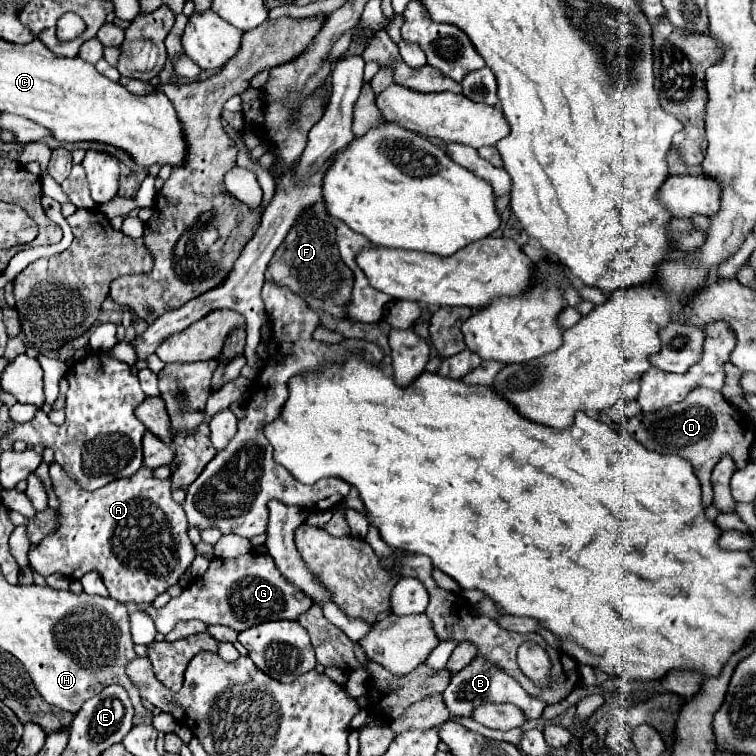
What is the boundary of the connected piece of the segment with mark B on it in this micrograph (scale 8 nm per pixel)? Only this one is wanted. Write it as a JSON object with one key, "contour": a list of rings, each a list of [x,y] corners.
{"contour":[[[473,658],[463,670],[459,670],[449,686],[445,688],[443,692],[443,700],[445,700],[445,706],[447,710],[455,716],[455,718],[471,718],[473,710],[481,704],[501,704],[501,702],[511,702],[511,704],[517,704],[525,716],[529,720],[535,720],[535,718],[541,718],[547,702],[541,702],[539,698],[533,698],[531,694],[525,694],[523,686],[515,680],[515,678],[509,678],[509,674],[505,674],[499,666],[493,666],[493,662],[489,662],[487,658]]]}

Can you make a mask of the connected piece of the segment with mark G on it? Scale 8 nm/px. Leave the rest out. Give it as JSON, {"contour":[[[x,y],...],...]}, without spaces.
{"contour":[[[249,552],[239,558],[213,558],[203,578],[193,580],[177,598],[171,598],[167,606],[155,610],[149,608],[149,616],[155,620],[157,632],[169,634],[179,620],[203,620],[205,624],[223,624],[241,632],[249,626],[269,620],[297,620],[311,608],[311,598],[291,586],[277,570],[269,554]]]}

